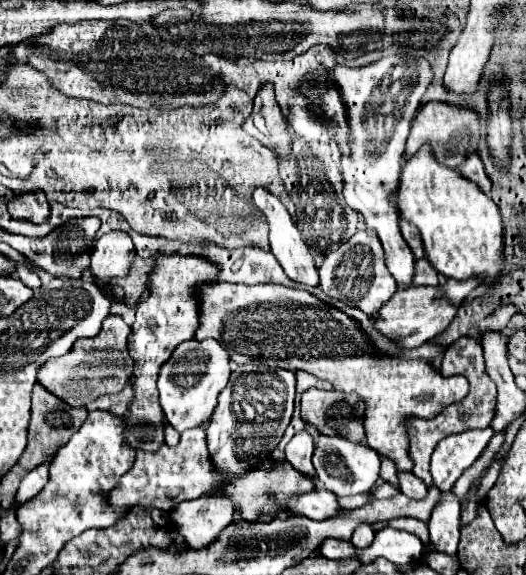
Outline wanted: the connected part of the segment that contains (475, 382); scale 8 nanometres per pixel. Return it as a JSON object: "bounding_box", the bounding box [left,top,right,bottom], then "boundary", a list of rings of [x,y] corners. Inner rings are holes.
{"bounding_box":[441,337,495,403],"boundary":[[[463,337],[451,343],[445,351],[445,359],[441,363],[443,375],[465,375],[471,387],[493,387],[493,403],[495,403],[495,383],[485,373],[483,349],[481,343],[473,337]],[[481,379],[481,381],[479,381]]]}

